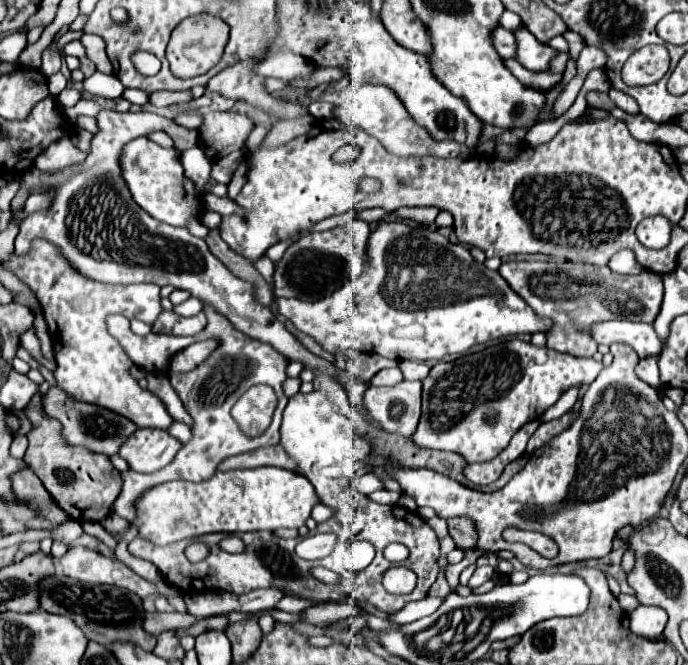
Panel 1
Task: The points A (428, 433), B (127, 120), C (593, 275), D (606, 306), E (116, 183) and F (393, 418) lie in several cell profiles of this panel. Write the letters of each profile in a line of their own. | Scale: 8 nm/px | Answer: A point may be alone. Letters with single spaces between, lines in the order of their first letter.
A
B E
C D
F

